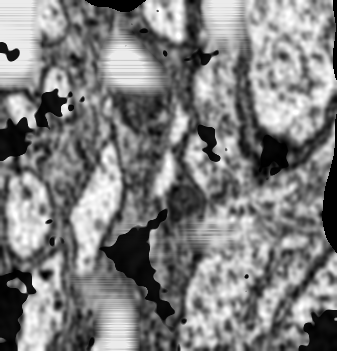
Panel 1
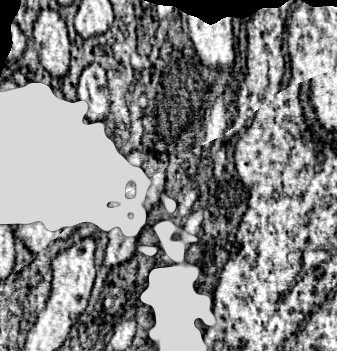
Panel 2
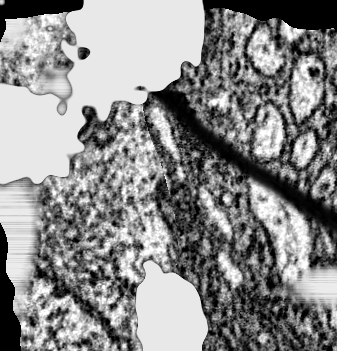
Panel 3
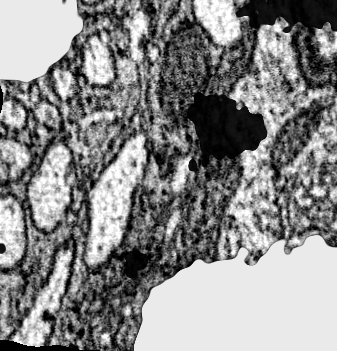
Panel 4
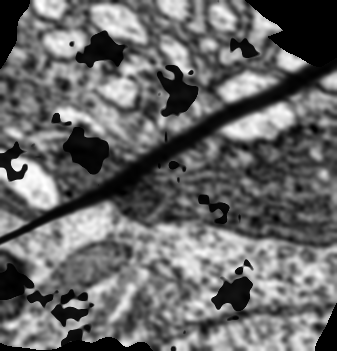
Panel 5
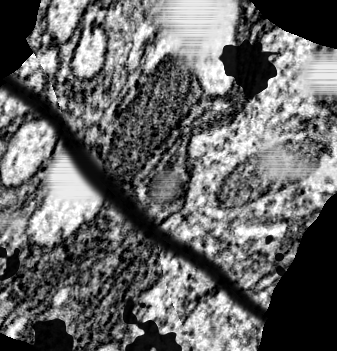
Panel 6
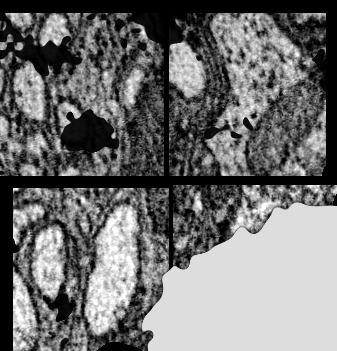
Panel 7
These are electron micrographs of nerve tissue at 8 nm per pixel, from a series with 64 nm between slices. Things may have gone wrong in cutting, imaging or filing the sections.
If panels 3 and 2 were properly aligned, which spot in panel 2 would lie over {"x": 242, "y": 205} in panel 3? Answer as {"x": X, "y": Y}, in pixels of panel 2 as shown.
{"x": 170, "y": 185}

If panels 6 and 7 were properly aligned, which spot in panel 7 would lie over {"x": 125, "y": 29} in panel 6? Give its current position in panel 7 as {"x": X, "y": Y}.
{"x": 89, "y": 86}

